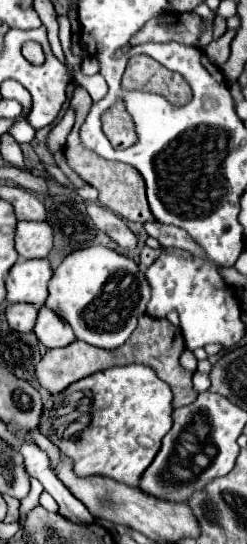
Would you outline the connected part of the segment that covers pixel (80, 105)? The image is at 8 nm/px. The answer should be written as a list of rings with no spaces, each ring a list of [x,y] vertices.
[[[75,89],[73,91],[73,97],[71,97],[71,107],[77,111],[77,119],[75,119],[75,125],[73,125],[73,131],[69,133],[67,137],[67,143],[65,143],[65,157],[67,157],[67,163],[89,183],[93,185],[95,189],[99,189],[99,203],[105,205],[107,209],[111,209],[115,215],[119,217],[125,217],[129,221],[137,221],[137,223],[145,223],[145,221],[151,221],[153,219],[153,213],[149,211],[149,205],[147,205],[147,199],[145,199],[145,181],[143,177],[139,175],[139,171],[127,163],[119,163],[119,161],[109,161],[109,159],[103,159],[99,157],[97,153],[91,153],[91,149],[83,149],[81,141],[79,141],[79,129],[91,109],[91,97],[85,89]]]

